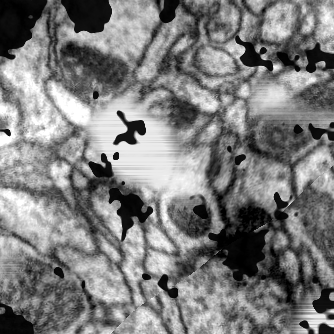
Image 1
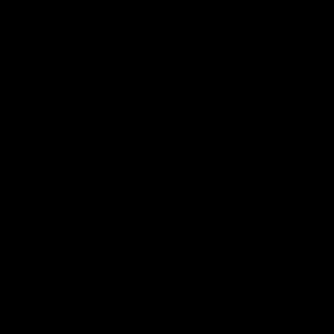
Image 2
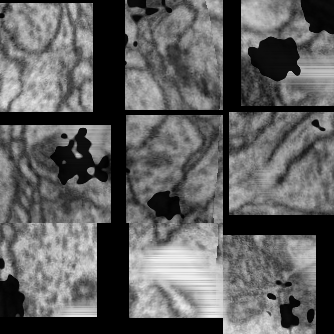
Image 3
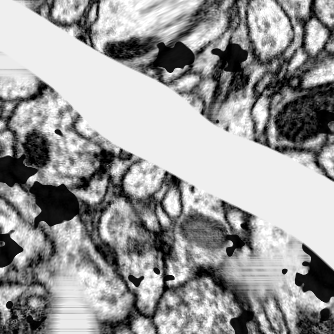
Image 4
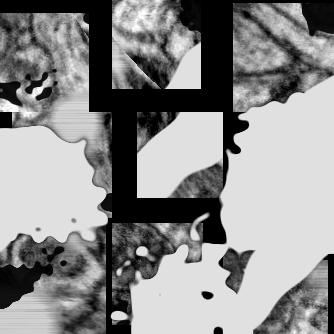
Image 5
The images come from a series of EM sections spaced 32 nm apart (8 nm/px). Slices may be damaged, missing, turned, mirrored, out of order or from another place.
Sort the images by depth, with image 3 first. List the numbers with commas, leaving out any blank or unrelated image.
3, 4, 5, 1

